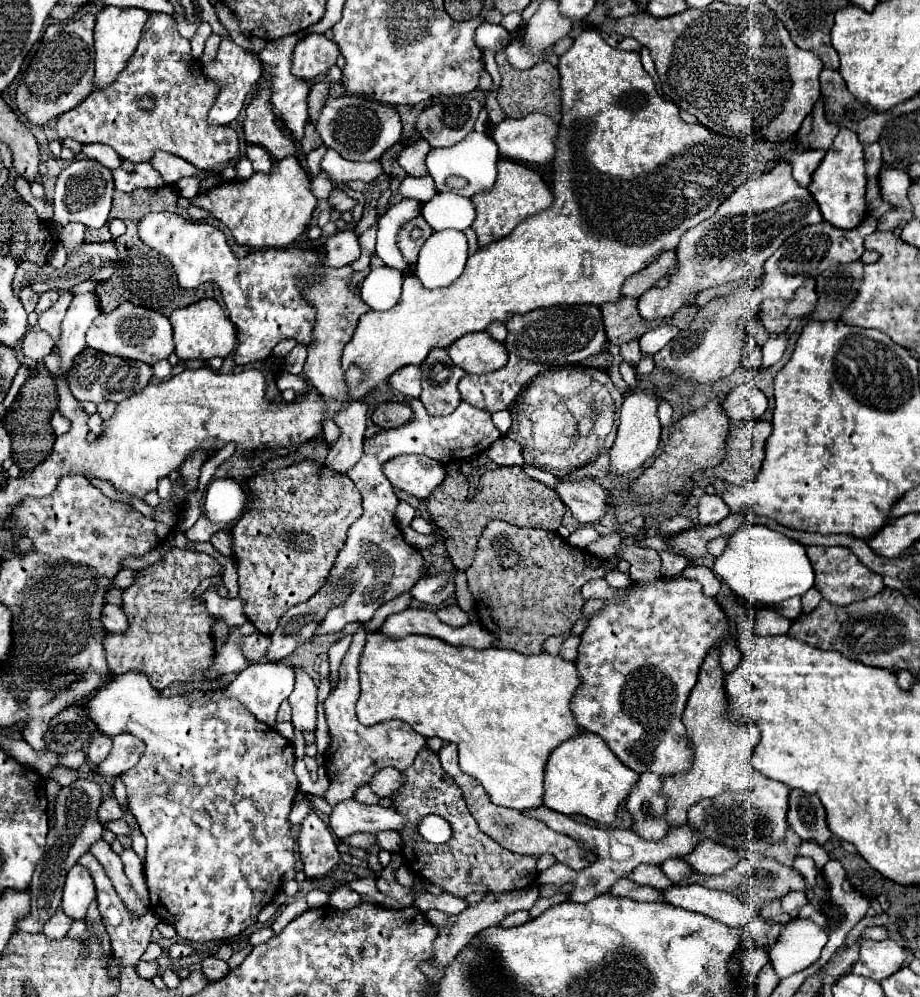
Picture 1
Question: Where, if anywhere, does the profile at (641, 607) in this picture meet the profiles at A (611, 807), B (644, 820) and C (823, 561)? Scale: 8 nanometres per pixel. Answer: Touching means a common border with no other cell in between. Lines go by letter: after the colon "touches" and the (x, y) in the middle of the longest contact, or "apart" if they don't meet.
A: touches (612, 751)
B: touches (651, 772)
C: apart

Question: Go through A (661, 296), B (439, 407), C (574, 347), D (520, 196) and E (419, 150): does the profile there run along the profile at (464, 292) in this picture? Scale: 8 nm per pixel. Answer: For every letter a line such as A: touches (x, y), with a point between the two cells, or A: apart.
A: touches (720, 205)
B: touches (429, 351)
C: touches (550, 306)
D: touches (522, 220)
E: apart

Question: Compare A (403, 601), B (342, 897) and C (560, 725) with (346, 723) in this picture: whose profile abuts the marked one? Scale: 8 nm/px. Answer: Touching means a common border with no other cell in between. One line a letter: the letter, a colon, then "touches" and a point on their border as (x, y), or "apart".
A: touches (368, 628)
B: apart
C: touches (357, 699)

